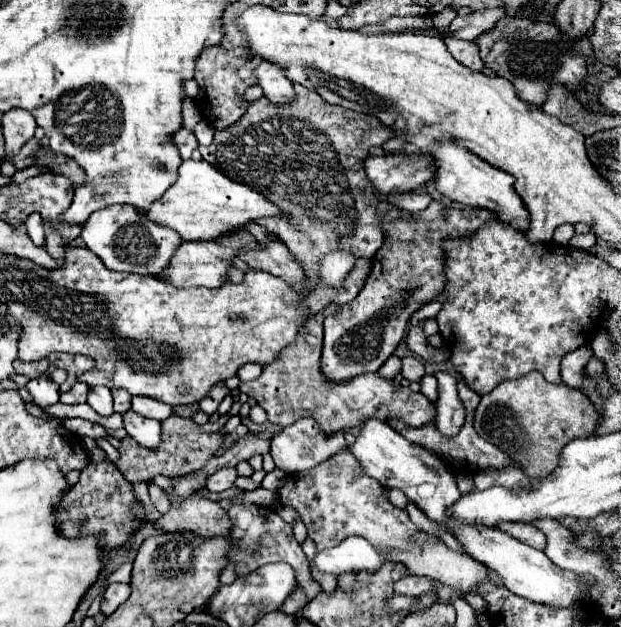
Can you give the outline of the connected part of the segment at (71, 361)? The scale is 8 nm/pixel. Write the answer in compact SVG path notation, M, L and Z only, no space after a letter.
M61 354L61 366L67 368L67 380L61 384L61 392L67 392L75 382L77 376L87 370L93 368L93 360L89 356L71 356L71 354Z

